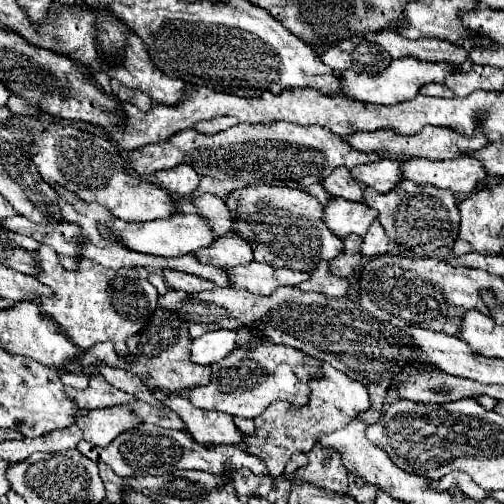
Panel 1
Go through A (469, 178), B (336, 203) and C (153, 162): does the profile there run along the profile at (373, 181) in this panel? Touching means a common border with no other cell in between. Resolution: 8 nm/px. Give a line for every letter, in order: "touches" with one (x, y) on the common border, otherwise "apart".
A: touches (400, 171)
B: apart
C: touches (365, 162)

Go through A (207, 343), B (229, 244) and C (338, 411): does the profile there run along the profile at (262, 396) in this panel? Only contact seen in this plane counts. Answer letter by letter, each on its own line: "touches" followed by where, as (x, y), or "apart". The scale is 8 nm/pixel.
A: touches (222, 358)
B: apart
C: touches (289, 400)

